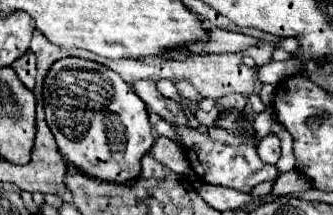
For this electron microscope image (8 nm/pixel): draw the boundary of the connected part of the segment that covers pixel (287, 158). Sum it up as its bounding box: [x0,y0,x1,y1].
[270,123,294,175]

